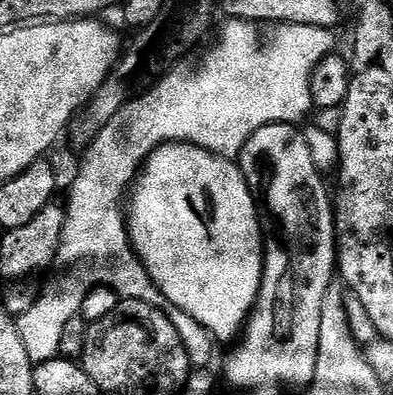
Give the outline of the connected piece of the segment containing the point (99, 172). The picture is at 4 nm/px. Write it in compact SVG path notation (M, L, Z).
M236 19L226 20L226 25L222 27L221 34L217 37L217 42L206 51L201 57L201 62L194 69L181 69L185 67L174 67L160 78L156 83L148 86L140 95L134 96L132 99L126 100L125 106L119 111L119 115L115 115L115 119L111 119L111 123L107 123L107 127L103 127L103 131L99 131L99 135L89 144L88 149L84 150L81 166L77 169L77 174L73 177L73 186L69 189L69 201L64 202L65 206L65 222L63 223L63 239L59 243L59 251L57 252L56 272L61 272L58 277L50 276L47 284L42 288L39 299L35 303L35 307L30 307L27 311L23 311L23 315L16 318L17 330L22 339L24 350L30 356L34 366L42 365L45 361L58 360L61 344L66 344L67 338L63 335L63 327L66 326L71 319L81 312L83 307L83 299L87 299L87 291L94 289L96 285L106 285L117 292L118 298L129 298L131 300L142 300L143 303L149 303L156 306L164 306L166 299L164 295L155 287L155 283L151 279L151 275L145 270L137 252L133 249L133 240L129 237L129 222L127 220L127 198L131 193L131 186L136 182L137 175L141 171L145 160L149 158L160 145L166 145L168 141L186 141L189 145L198 145L207 151L211 151L217 157L227 157L230 159L240 158L243 147L247 143L247 139L251 139L251 135L255 135L255 131L259 131L259 127L267 127L268 125L296 126L297 121L301 121L308 115L309 109L314 108L311 99L311 75L315 71L315 67L323 58L330 56L334 52L333 49L337 45L337 41L333 38L335 35L333 29L324 29L323 27L311 27L310 25L286 25L277 23L272 26L273 34L270 37L264 37L260 33L258 26L251 21L239 21Z

